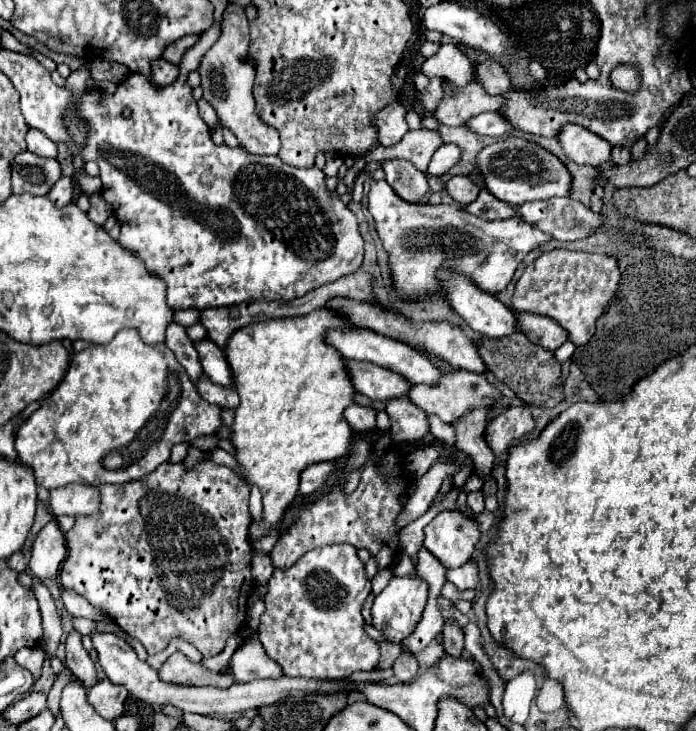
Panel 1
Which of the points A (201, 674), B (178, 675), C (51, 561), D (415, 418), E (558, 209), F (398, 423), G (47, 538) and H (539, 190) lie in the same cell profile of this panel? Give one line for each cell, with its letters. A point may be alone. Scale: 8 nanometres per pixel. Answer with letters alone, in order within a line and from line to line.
A B
C G
D F
E
H

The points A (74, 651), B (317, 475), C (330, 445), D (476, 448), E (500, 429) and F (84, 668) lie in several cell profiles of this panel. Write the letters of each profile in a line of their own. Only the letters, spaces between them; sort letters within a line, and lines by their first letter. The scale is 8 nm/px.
A F
B
C
D
E

